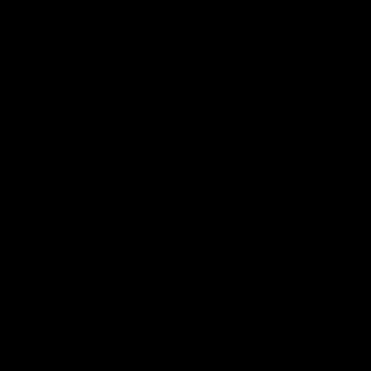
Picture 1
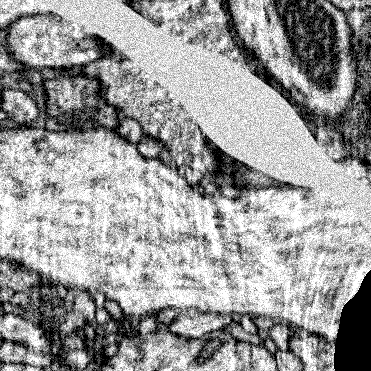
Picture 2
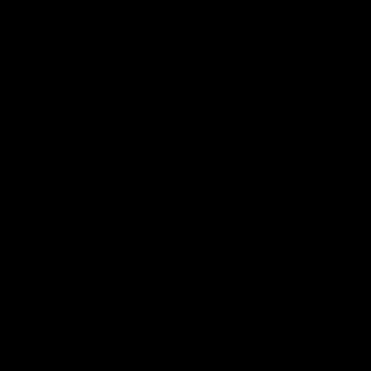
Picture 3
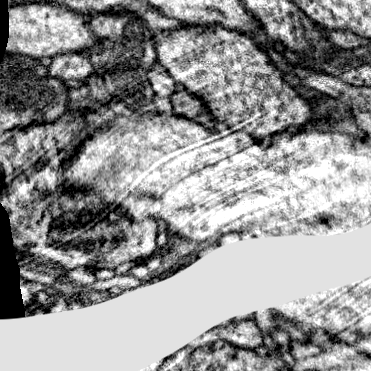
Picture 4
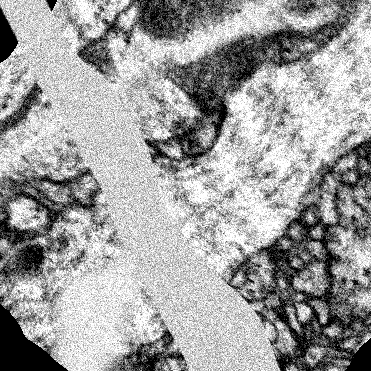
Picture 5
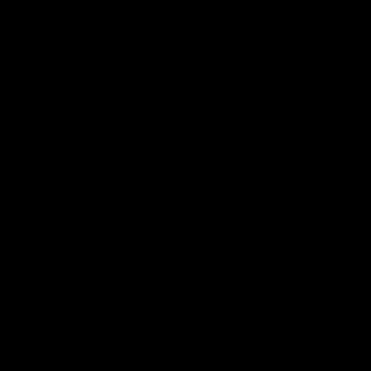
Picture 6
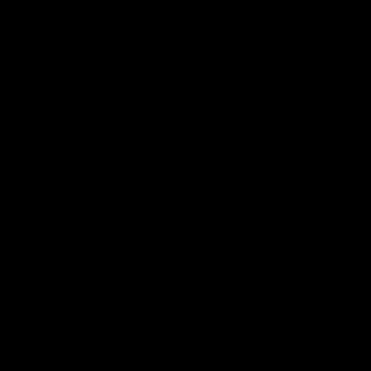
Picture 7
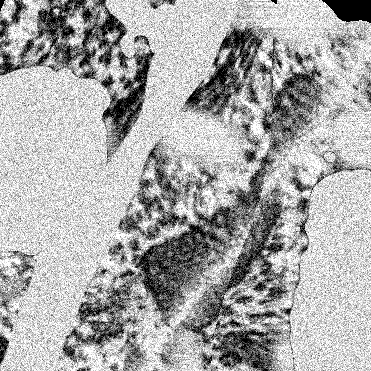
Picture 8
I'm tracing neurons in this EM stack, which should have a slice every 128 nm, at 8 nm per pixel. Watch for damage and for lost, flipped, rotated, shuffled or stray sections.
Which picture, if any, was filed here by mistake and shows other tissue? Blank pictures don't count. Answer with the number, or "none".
8

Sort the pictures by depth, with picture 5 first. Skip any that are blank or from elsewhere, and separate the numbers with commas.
5, 2, 4

